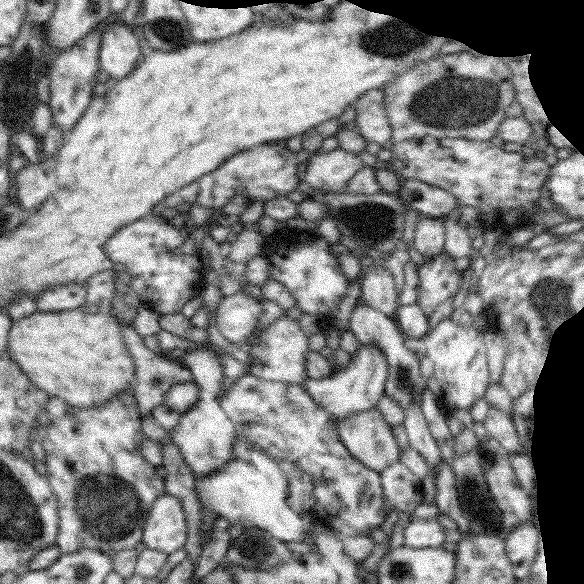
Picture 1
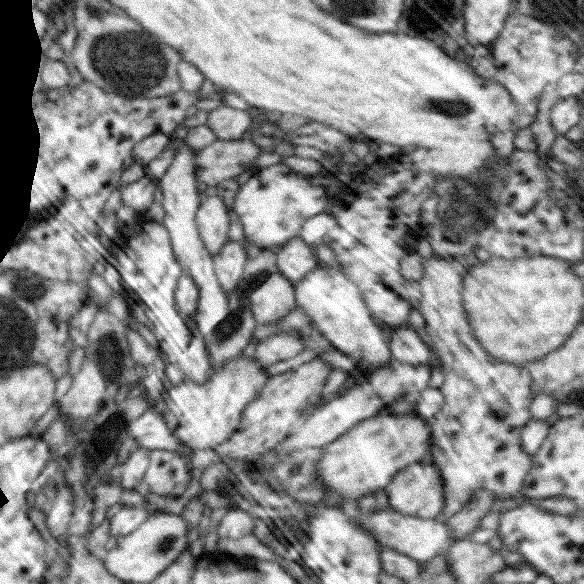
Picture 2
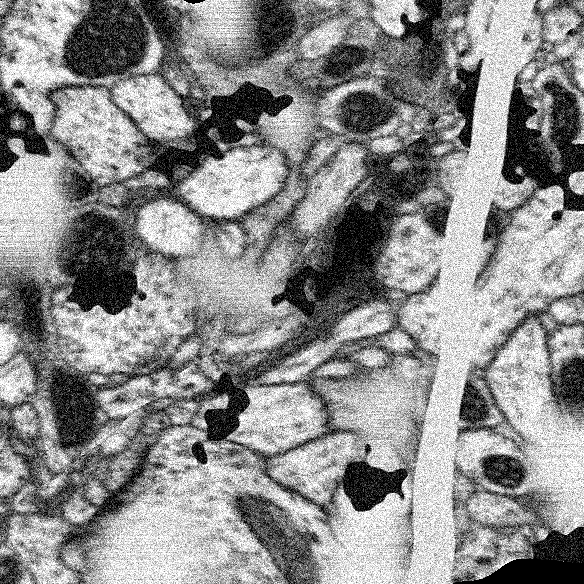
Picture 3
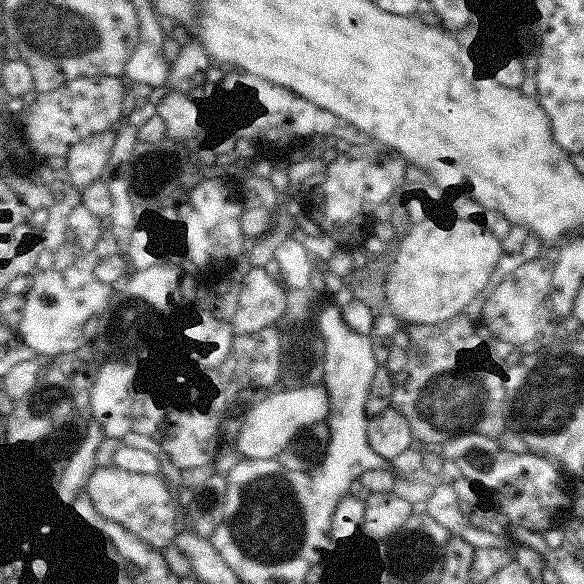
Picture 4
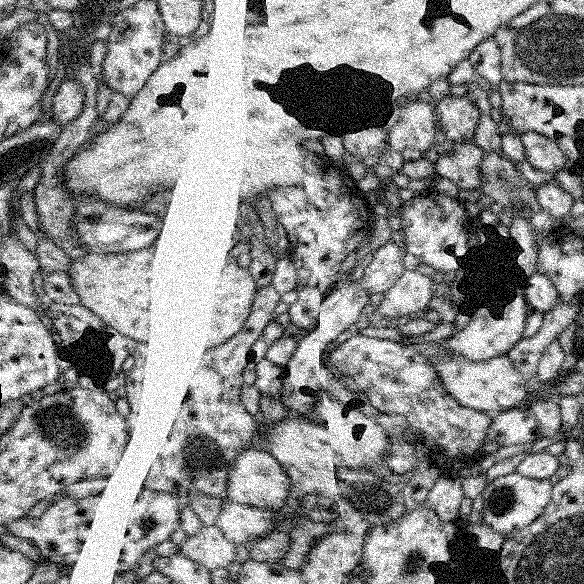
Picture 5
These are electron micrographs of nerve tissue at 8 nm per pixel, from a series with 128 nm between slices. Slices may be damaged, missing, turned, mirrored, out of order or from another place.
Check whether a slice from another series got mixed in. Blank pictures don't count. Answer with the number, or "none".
3

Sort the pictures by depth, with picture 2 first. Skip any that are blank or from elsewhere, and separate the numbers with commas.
2, 5, 1, 4

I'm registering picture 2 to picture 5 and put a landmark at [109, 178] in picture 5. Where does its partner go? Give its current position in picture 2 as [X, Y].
[507, 187]

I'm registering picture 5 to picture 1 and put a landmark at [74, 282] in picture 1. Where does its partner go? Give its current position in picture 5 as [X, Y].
[140, 218]

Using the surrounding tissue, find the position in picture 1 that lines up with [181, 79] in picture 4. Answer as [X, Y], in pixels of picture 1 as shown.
[335, 143]

